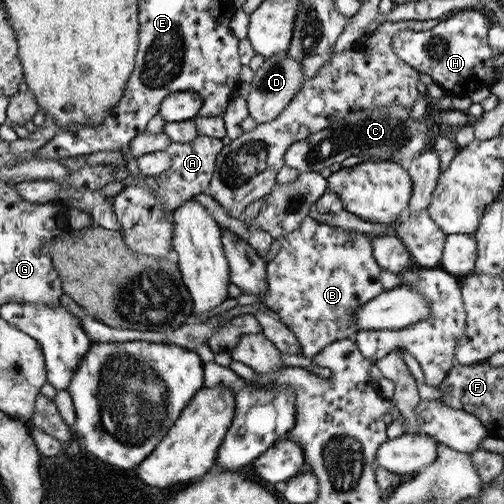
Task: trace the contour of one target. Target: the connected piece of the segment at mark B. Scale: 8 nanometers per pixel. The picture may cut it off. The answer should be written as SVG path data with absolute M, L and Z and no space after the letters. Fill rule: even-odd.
M309 214L302 220L300 228L279 238L279 241L278 254L266 265L268 290L262 302L278 313L280 321L296 335L303 355L313 357L334 341L355 338L361 330L357 322L358 309L385 291L380 283L381 266L373 254L371 238L356 231L321 224Z

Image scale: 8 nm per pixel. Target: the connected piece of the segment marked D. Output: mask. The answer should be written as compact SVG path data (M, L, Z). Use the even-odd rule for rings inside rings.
M288 50L282 51L282 54L266 57L262 66L255 72L255 78L251 83L252 89L246 103L249 116L256 124L274 120L302 89L304 82L302 63L296 57L288 57Z

